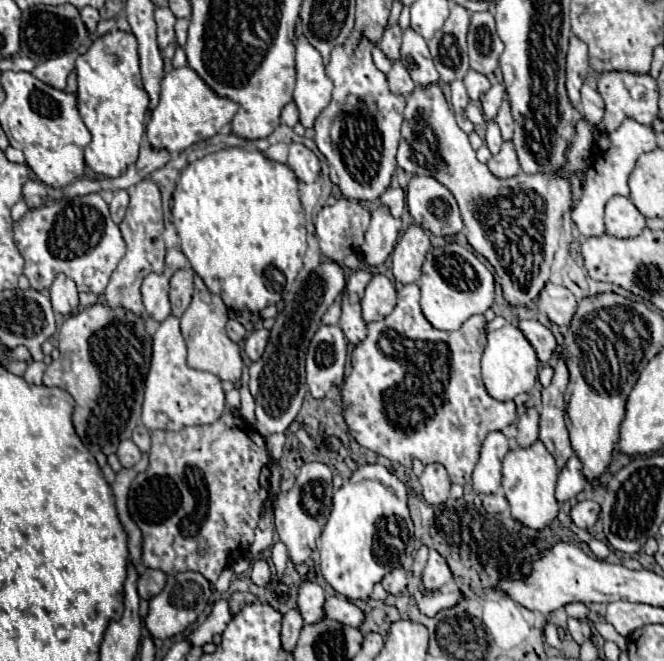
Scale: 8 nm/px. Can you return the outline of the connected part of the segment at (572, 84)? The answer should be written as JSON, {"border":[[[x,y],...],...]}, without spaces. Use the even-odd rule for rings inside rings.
{"border":[[[570,37],[570,49],[566,59],[566,89],[574,107],[580,103],[580,87],[588,75],[588,47],[576,37]]]}

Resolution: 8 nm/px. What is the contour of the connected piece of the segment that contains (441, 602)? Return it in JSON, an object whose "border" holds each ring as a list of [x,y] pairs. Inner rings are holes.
{"border":[[[452,589],[452,591],[438,591],[438,593],[428,593],[424,595],[420,601],[418,601],[418,607],[422,613],[426,615],[436,615],[440,609],[446,609],[446,607],[454,607],[458,601],[462,599],[462,591],[458,589]]]}

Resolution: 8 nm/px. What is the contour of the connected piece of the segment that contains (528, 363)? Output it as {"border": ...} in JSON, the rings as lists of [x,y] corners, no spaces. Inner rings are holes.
{"border":[[[512,323],[502,329],[488,331],[488,343],[482,353],[482,381],[486,391],[498,401],[510,401],[518,393],[528,393],[538,377],[538,357],[526,335]]]}

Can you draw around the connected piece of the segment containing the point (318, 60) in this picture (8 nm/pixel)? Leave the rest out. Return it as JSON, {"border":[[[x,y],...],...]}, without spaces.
{"border":[[[300,23],[296,27],[296,89],[294,103],[300,111],[300,123],[312,127],[314,119],[326,109],[332,99],[332,81],[324,73],[322,55],[304,39]]]}

